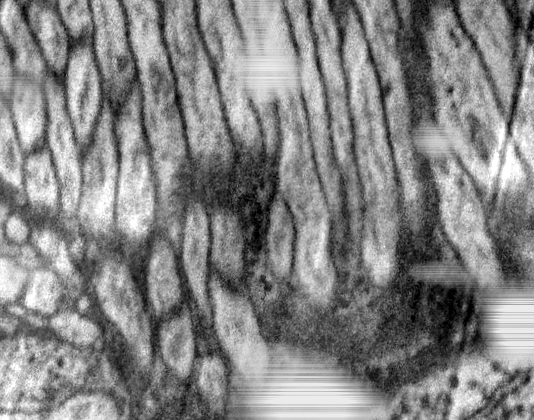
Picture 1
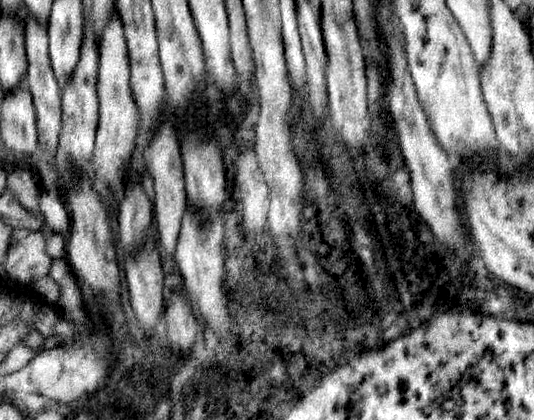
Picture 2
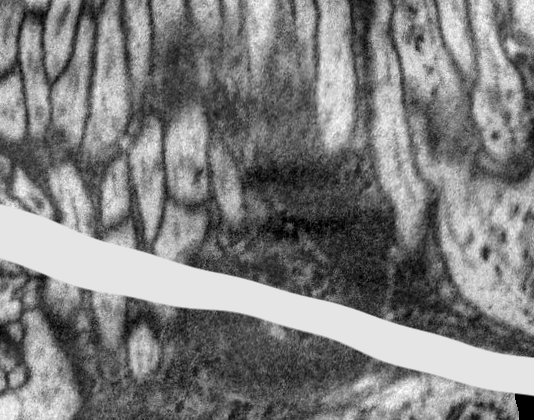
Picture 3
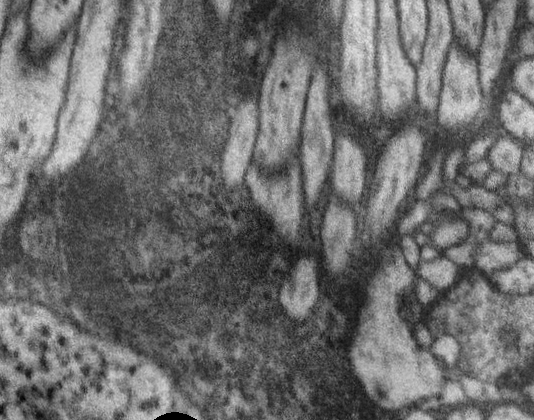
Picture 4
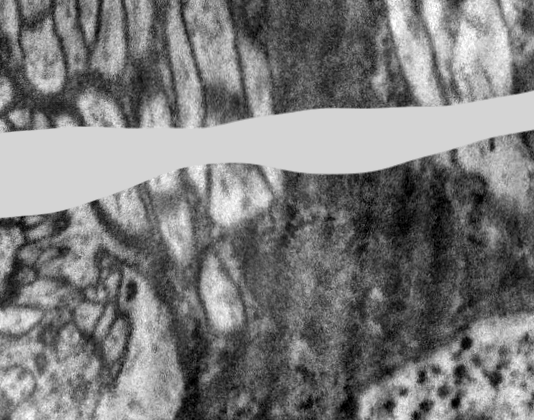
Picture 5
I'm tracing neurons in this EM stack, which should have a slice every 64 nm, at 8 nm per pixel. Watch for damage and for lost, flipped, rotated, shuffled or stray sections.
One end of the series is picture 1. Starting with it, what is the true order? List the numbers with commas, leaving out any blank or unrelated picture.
1, 2, 3, 4, 5

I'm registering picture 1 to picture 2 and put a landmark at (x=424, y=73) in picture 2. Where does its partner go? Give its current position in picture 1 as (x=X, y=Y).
(x=441, y=96)

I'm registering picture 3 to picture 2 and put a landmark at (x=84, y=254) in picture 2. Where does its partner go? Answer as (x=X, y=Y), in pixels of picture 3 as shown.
(x=53, y=298)

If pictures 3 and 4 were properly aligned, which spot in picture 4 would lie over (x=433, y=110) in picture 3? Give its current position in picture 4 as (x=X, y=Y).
(x=34, y=86)

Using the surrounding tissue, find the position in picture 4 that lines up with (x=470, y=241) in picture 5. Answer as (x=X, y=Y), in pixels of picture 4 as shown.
(x=50, y=223)

